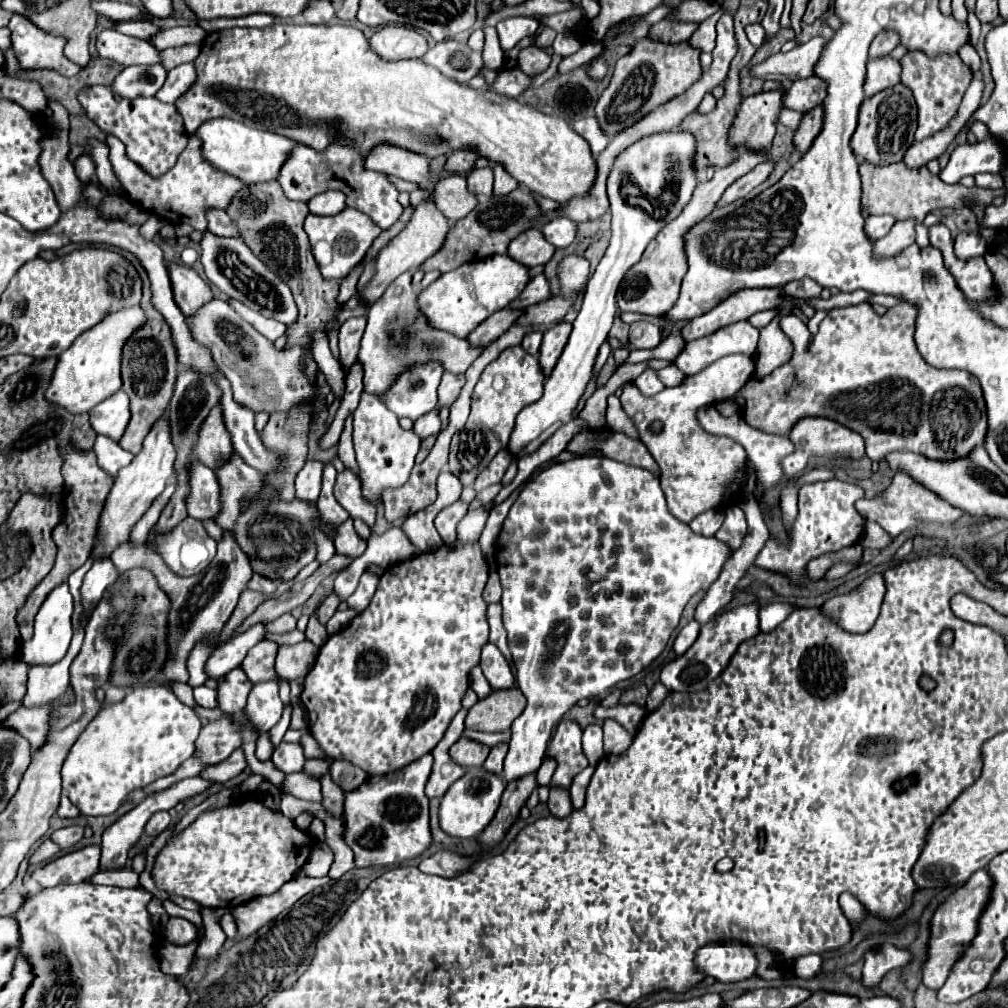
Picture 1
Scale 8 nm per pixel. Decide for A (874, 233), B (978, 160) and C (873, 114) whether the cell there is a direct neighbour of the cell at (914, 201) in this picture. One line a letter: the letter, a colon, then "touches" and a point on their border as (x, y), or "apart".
A: touches (885, 213)
B: touches (945, 181)
C: touches (880, 164)

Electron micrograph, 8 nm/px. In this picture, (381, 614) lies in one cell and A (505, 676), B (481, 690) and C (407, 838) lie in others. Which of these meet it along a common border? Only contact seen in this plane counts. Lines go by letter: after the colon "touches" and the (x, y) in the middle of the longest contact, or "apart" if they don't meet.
A: touches (481, 653)
B: touches (469, 674)
C: touches (401, 767)

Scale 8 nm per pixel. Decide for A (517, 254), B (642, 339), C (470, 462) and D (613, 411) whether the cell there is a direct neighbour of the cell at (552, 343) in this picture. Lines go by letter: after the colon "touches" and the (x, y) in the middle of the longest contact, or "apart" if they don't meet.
A: apart
B: apart
C: touches (541, 368)
D: apart

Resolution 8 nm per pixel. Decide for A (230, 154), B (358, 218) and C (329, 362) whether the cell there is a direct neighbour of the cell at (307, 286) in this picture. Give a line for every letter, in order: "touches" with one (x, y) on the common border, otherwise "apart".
A: touches (263, 182)
B: touches (313, 253)
C: touches (311, 346)

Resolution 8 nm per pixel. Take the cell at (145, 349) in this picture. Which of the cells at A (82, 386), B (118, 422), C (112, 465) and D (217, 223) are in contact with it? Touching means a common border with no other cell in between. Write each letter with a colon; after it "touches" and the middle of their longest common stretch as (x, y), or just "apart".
A: touches (128, 340)
B: touches (129, 410)
C: touches (126, 449)
D: apart

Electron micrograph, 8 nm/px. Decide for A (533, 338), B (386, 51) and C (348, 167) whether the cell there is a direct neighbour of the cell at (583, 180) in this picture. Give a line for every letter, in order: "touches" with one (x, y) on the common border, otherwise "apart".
A: apart
B: touches (387, 59)
C: touches (330, 144)

